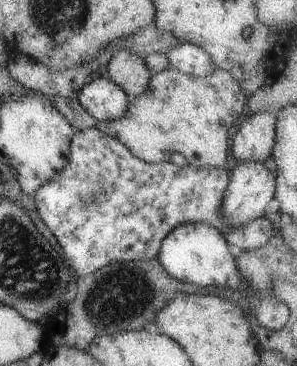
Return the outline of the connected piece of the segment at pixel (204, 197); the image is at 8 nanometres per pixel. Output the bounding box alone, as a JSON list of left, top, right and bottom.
[35,129,276,277]

